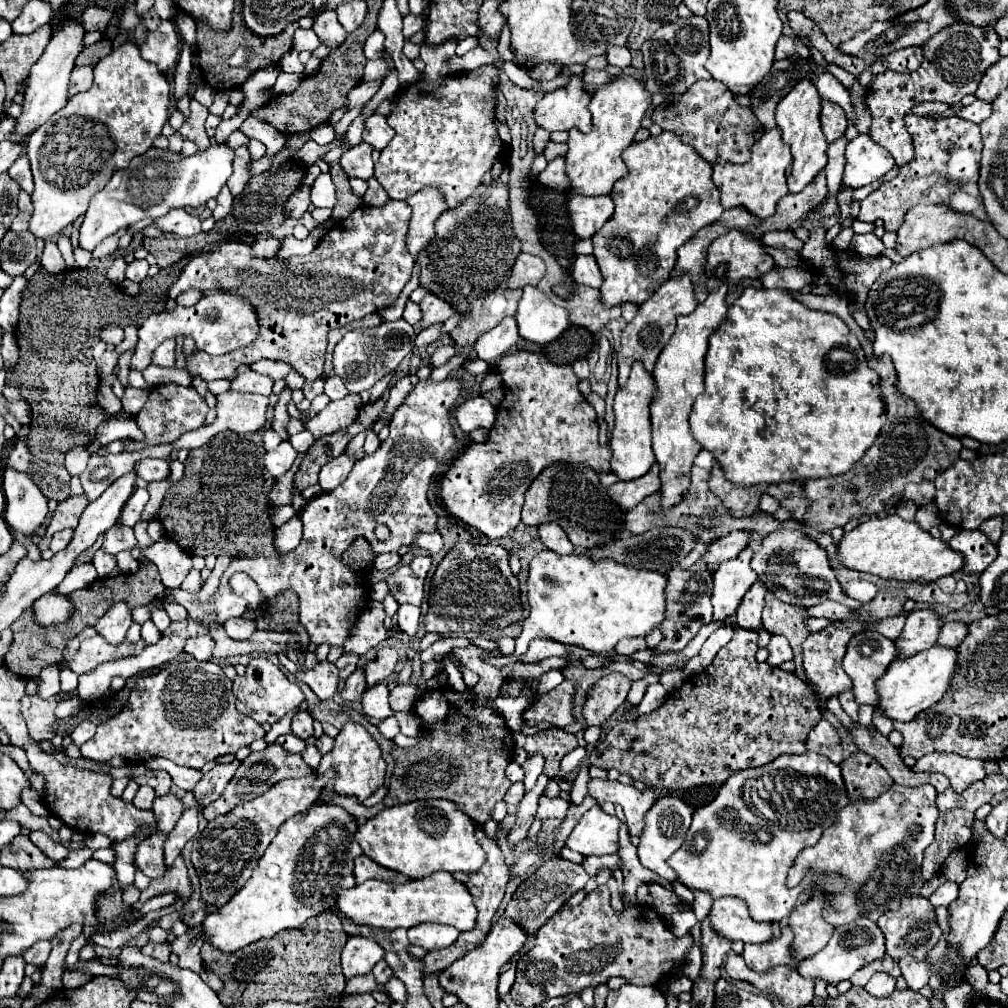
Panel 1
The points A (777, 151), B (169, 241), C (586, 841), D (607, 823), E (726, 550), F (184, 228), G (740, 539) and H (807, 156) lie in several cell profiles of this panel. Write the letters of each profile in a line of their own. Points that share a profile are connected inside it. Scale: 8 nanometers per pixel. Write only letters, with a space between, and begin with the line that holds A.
A
B
C D
E G
F
H

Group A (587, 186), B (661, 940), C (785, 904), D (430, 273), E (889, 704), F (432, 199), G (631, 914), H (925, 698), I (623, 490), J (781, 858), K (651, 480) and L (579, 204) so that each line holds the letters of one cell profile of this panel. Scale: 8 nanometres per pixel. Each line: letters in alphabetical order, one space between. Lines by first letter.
A
B G
C J
D
E H
F
I K
L

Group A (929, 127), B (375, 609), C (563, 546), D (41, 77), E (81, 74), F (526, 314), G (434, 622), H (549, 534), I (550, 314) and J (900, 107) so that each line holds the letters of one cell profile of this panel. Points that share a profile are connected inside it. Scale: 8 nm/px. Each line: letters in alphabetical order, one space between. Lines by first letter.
A
B
C H
D
E
F I
G
J

